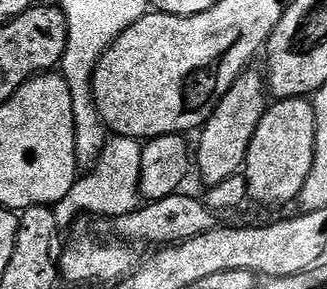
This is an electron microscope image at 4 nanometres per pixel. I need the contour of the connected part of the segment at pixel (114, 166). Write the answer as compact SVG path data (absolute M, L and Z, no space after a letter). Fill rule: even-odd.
M114 136L103 148L96 163L86 173L83 173L70 188L62 201L53 205L53 212L62 230L68 229L80 216L102 216L113 220L132 213L141 207L140 195L141 141L130 139L129 136Z

